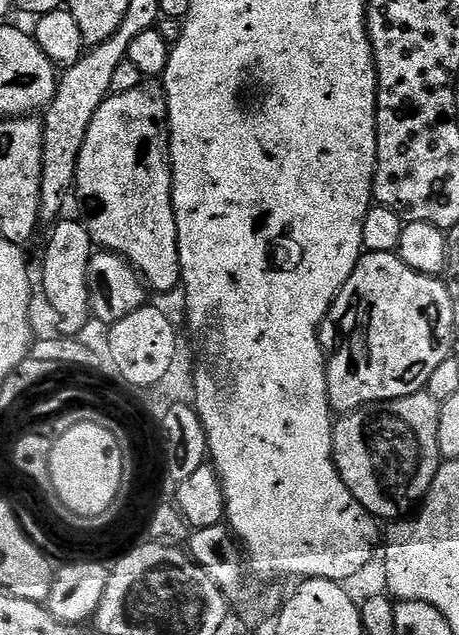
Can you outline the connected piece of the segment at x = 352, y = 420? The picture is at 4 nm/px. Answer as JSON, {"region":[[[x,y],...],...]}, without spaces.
{"region":[[[424,390],[405,398],[369,404],[355,412],[340,415],[334,421],[331,441],[339,477],[345,486],[349,486],[353,498],[357,498],[357,502],[361,502],[361,506],[365,506],[365,510],[380,521],[395,522],[406,517],[427,495],[441,463],[437,446],[439,406],[440,401]]]}

